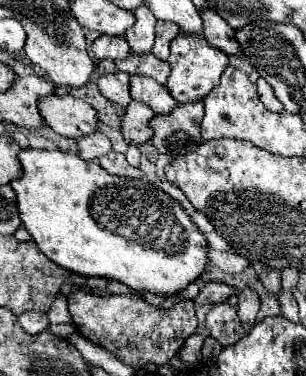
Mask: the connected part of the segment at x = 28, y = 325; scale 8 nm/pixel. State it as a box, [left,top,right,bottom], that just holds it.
[18,311,50,335]

